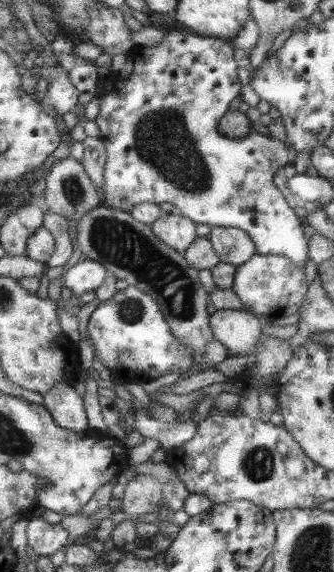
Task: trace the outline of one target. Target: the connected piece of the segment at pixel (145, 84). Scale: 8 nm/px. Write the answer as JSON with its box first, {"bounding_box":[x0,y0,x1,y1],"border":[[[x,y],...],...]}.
{"bounding_box":[95,31,308,268],"border":[[[171,31],[165,34],[164,39],[149,48],[141,48],[139,54],[136,55],[136,63],[134,63],[134,71],[126,79],[122,77],[112,76],[111,73],[104,77],[99,83],[99,95],[101,95],[100,117],[95,119],[95,123],[99,126],[100,137],[104,140],[107,147],[107,164],[105,167],[105,182],[102,187],[103,205],[110,208],[120,209],[122,211],[131,212],[136,206],[142,203],[169,203],[175,207],[176,212],[180,212],[182,216],[189,217],[194,223],[205,223],[212,227],[228,227],[240,228],[247,231],[255,241],[257,253],[260,255],[283,255],[288,259],[297,263],[301,268],[306,265],[308,259],[308,242],[307,235],[304,235],[304,229],[307,225],[304,217],[298,217],[294,210],[288,205],[284,193],[276,187],[274,177],[276,173],[291,165],[290,151],[280,139],[252,131],[249,136],[232,139],[222,135],[219,130],[219,123],[225,116],[230,107],[230,103],[239,95],[242,89],[242,83],[238,79],[238,67],[234,59],[234,48],[222,38],[211,38],[210,36],[200,36],[198,34],[190,35],[180,33],[180,31]]]}

